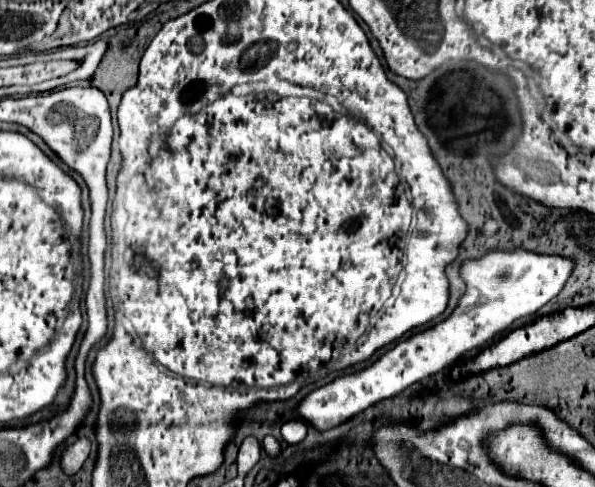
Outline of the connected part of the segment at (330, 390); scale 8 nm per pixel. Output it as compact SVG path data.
M487 249L487 255L483 253L481 257L475 257L475 261L463 261L461 267L459 267L459 275L465 281L467 291L461 295L457 307L453 309L453 313L447 319L439 321L437 325L433 325L425 331L419 331L419 333L411 335L409 339L397 341L395 347L387 349L369 367L363 367L355 373L339 375L335 381L311 391L297 405L295 411L305 421L309 421L313 427L317 427L319 431L327 431L331 427L337 427L339 423L343 423L343 421L351 419L353 415L365 411L369 405L375 405L381 399L389 399L389 397L401 393L403 389L407 389L409 385L413 385L415 381L421 381L423 377L441 371L445 365L457 361L459 355L465 353L467 349L475 349L475 347L483 345L487 339L491 339L495 333L505 331L515 319L525 317L529 313L535 313L539 307L543 307L545 303L549 303L553 297L559 295L559 291L565 287L567 279L571 277L575 265L577 263L571 257L547 255L547 253L527 253L527 249Z

